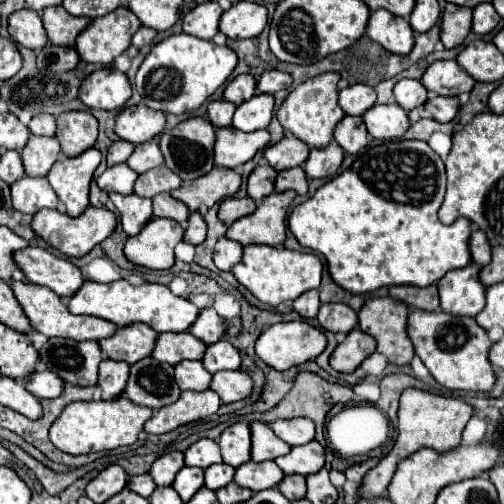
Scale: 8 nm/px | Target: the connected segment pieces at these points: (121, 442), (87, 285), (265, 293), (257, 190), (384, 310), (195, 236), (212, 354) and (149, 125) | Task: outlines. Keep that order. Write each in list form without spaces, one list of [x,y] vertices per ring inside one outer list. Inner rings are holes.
[[[119,397],[113,401],[77,401],[63,409],[59,419],[53,423],[49,435],[51,443],[69,455],[83,455],[83,453],[99,453],[111,451],[117,447],[133,445],[143,431],[145,421],[153,415],[151,409],[131,403],[127,397]]]
[[[125,279],[113,281],[113,283],[95,283],[95,281],[85,281],[83,287],[77,291],[77,295],[67,299],[67,307],[75,315],[91,315],[99,317],[105,321],[115,323],[117,327],[127,327],[133,323],[145,323],[157,333],[183,333],[195,323],[199,309],[187,301],[185,297],[177,297],[169,291],[165,285],[157,283],[141,283],[141,285],[131,285]]]
[[[245,245],[241,261],[231,269],[235,279],[247,287],[261,303],[279,305],[283,301],[293,301],[309,289],[317,289],[321,283],[321,261],[313,253],[289,251],[285,247],[269,245]]]
[[[257,165],[249,175],[249,185],[247,185],[249,197],[259,203],[263,197],[271,195],[275,191],[273,189],[275,177],[277,177],[277,171],[271,165]]]
[[[371,297],[359,311],[359,327],[377,339],[377,351],[393,365],[407,365],[415,355],[405,331],[407,315],[407,305],[393,297]]]
[[[197,211],[191,213],[189,219],[187,219],[187,225],[185,225],[185,237],[183,237],[183,241],[199,245],[199,243],[205,241],[205,235],[207,235],[205,219]]]
[[[221,339],[219,343],[213,343],[207,347],[207,353],[203,357],[203,365],[211,373],[237,371],[237,369],[241,369],[241,353],[229,341]]]
[[[135,105],[123,109],[115,119],[115,133],[133,143],[145,143],[165,129],[165,113],[151,111],[147,105]]]

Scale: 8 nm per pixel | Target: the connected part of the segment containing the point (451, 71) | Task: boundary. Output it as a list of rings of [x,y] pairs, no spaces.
[[[435,61],[427,67],[423,85],[427,87],[427,91],[437,95],[459,95],[471,91],[475,79],[467,71],[463,71],[457,61]]]

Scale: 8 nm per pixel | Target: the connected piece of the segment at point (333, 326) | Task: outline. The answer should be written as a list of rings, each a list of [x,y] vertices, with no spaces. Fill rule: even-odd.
[[[327,303],[327,305],[321,305],[317,321],[323,329],[331,333],[347,335],[357,325],[357,313],[343,303]]]

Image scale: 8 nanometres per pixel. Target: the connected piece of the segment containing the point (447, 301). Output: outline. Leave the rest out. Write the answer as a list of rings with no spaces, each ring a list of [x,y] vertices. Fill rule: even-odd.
[[[467,265],[463,269],[453,269],[443,279],[439,279],[441,309],[453,315],[475,317],[485,307],[485,287],[479,281],[479,265]]]

